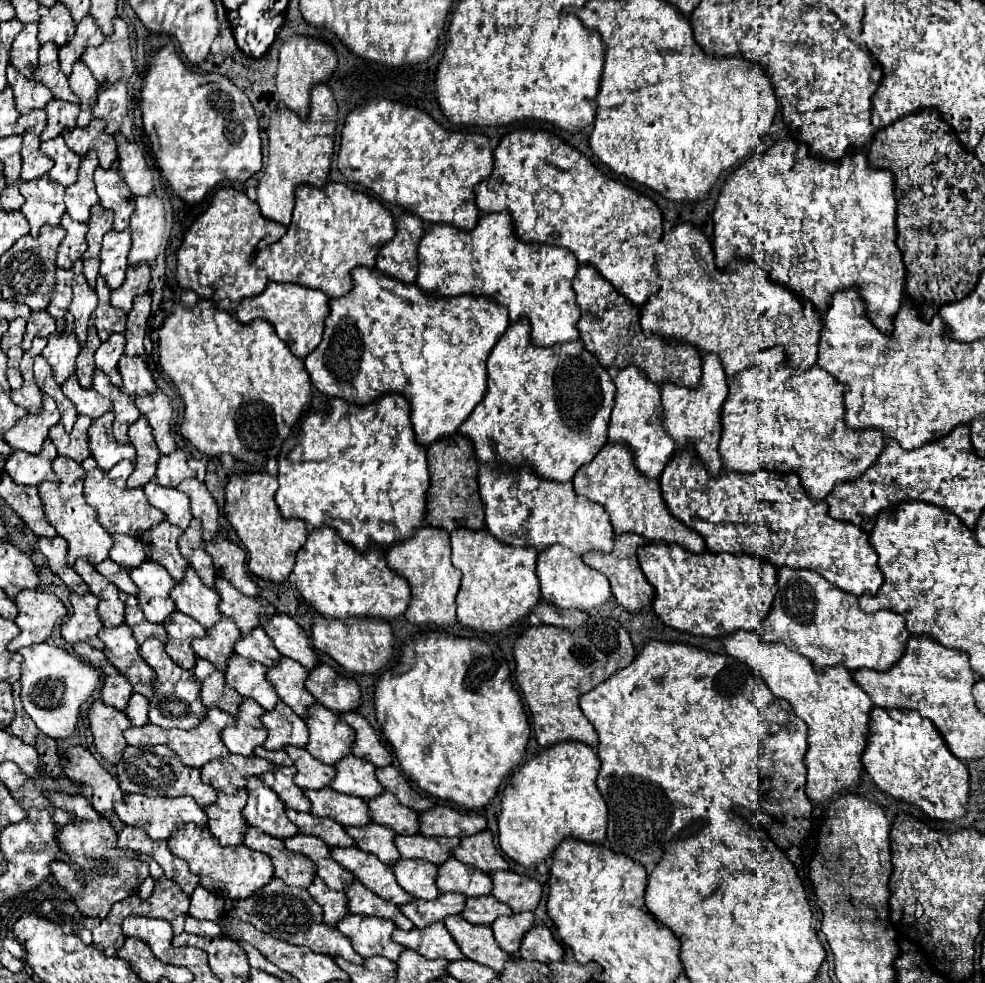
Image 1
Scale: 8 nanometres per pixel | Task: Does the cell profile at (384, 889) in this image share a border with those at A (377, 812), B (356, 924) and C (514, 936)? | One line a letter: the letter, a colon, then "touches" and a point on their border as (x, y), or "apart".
A: apart
B: apart
C: apart

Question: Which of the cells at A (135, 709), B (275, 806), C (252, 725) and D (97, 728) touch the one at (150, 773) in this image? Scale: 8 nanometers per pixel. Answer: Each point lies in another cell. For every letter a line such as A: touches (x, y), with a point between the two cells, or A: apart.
A: apart
B: apart
C: apart
D: touches (121, 755)

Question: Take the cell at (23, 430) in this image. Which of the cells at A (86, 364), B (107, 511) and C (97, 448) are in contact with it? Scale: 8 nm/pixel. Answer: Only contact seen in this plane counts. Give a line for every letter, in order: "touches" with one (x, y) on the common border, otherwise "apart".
A: apart
B: apart
C: apart

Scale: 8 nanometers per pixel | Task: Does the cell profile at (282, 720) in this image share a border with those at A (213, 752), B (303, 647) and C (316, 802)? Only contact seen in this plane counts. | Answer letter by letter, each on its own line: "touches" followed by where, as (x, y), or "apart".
A: apart
B: apart
C: apart

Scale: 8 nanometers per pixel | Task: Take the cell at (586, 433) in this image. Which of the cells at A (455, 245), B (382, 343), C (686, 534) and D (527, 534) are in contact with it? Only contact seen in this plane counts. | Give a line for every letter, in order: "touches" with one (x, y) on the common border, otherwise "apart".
A: touches (536, 344)
B: touches (486, 379)
C: touches (588, 462)
D: touches (528, 469)

